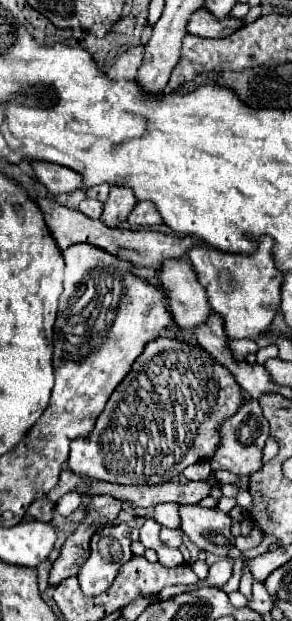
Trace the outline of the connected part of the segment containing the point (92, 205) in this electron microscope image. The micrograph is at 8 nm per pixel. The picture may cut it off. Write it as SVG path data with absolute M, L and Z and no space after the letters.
M86 198L80 202L80 212L86 214L88 218L100 218L102 216L102 202Z

